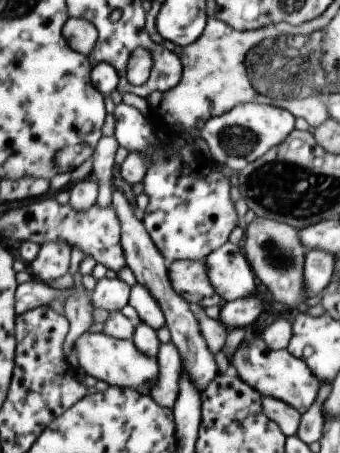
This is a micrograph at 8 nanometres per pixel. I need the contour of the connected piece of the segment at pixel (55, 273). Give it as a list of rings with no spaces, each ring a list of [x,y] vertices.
[[[63,241],[45,243],[38,251],[38,256],[26,266],[31,277],[41,283],[51,284],[55,279],[67,274],[70,247]]]

